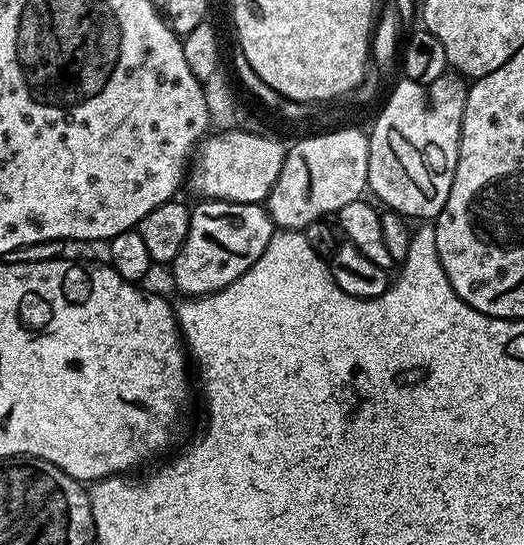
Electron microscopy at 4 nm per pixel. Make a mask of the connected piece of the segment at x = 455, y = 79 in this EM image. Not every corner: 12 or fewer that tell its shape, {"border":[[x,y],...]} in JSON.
{"border":[[400,79],[368,133],[368,189],[434,219],[469,82]]}

